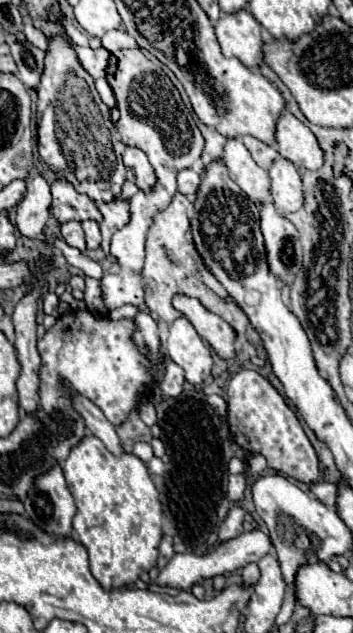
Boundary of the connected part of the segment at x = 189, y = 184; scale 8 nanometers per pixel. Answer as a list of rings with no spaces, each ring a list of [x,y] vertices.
[[[184,169],[178,173],[178,191],[184,195],[192,195],[196,193],[200,185],[200,175],[194,169]]]

